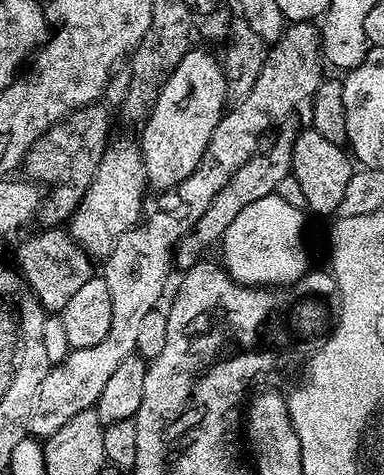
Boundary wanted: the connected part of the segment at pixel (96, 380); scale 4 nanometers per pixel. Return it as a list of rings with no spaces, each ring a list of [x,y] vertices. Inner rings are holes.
[[[310,21],[289,24],[269,48],[268,60],[264,62],[258,80],[254,82],[254,91],[233,104],[214,129],[204,158],[188,176],[186,185],[187,188],[192,188],[192,194],[181,205],[154,214],[149,221],[147,218],[116,240],[114,251],[110,251],[102,269],[106,287],[110,287],[110,303],[114,307],[114,315],[110,315],[110,335],[106,335],[106,339],[102,339],[98,347],[69,352],[62,364],[49,368],[46,379],[42,379],[42,391],[36,409],[28,421],[33,438],[52,437],[66,423],[70,423],[74,415],[78,415],[83,409],[93,408],[98,395],[102,395],[102,387],[106,387],[110,375],[121,366],[122,359],[137,352],[141,322],[152,309],[161,304],[159,301],[164,293],[164,284],[167,283],[168,276],[174,273],[174,258],[180,241],[192,230],[194,223],[198,223],[206,207],[214,203],[218,191],[222,191],[222,187],[230,183],[234,171],[238,171],[238,167],[242,167],[242,163],[250,160],[261,148],[260,140],[268,132],[271,134],[277,126],[284,123],[279,121],[286,120],[303,101],[307,102],[316,93],[322,80],[320,65],[322,66],[320,25]]]

